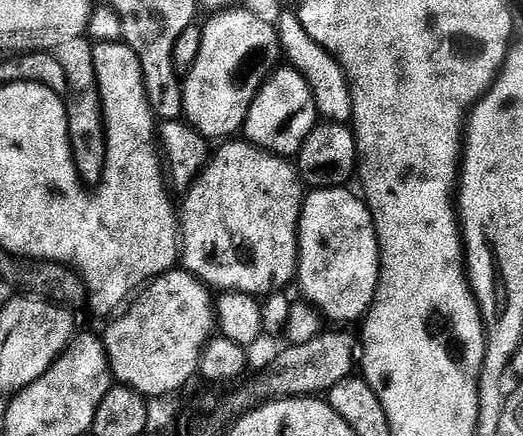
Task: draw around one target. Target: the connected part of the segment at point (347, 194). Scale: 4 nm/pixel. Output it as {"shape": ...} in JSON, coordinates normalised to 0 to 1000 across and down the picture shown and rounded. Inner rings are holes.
{"shape":[[[662,427],[593,436],[566,525],[572,576],[566,647],[577,677],[629,736],[688,739],[709,709],[706,677],[730,628],[730,571],[707,468]]]}

